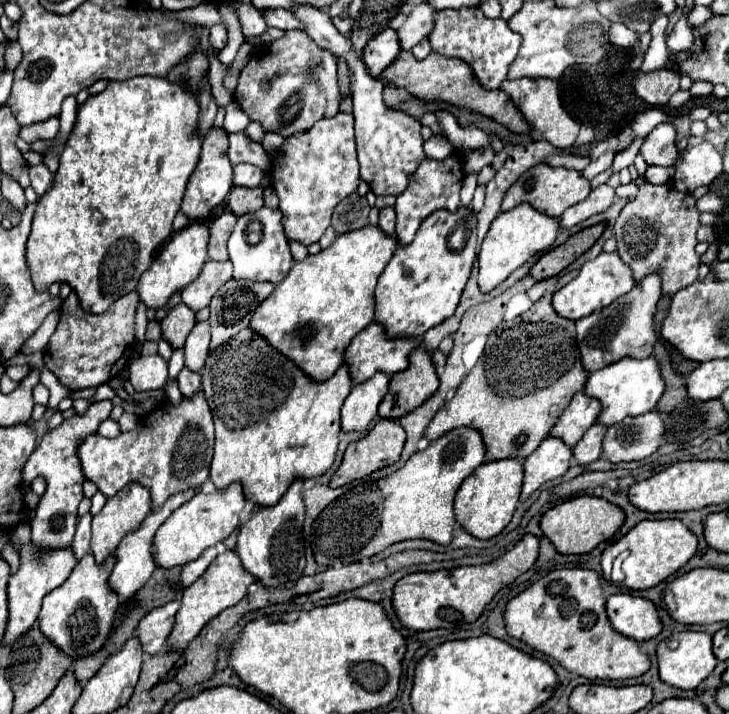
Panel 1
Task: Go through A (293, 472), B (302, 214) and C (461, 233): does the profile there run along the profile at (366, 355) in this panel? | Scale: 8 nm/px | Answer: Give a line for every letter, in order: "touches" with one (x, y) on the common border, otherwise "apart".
A: touches (348, 373)
B: apart
C: touches (394, 338)

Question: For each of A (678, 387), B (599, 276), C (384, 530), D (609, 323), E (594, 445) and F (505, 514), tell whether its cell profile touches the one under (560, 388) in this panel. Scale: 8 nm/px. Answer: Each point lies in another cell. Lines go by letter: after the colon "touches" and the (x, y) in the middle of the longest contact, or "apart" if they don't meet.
A: apart
B: touches (557, 313)
C: touches (470, 427)
D: touches (578, 349)
E: apart
F: touches (505, 459)

